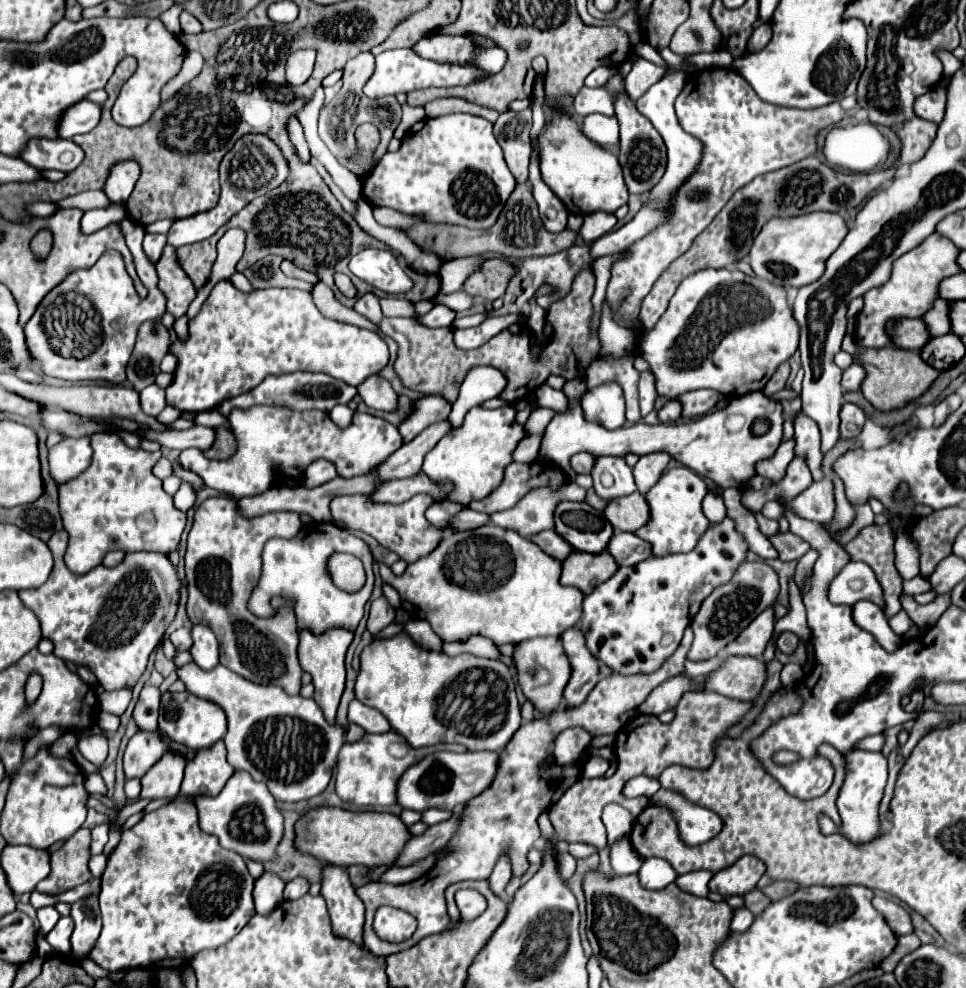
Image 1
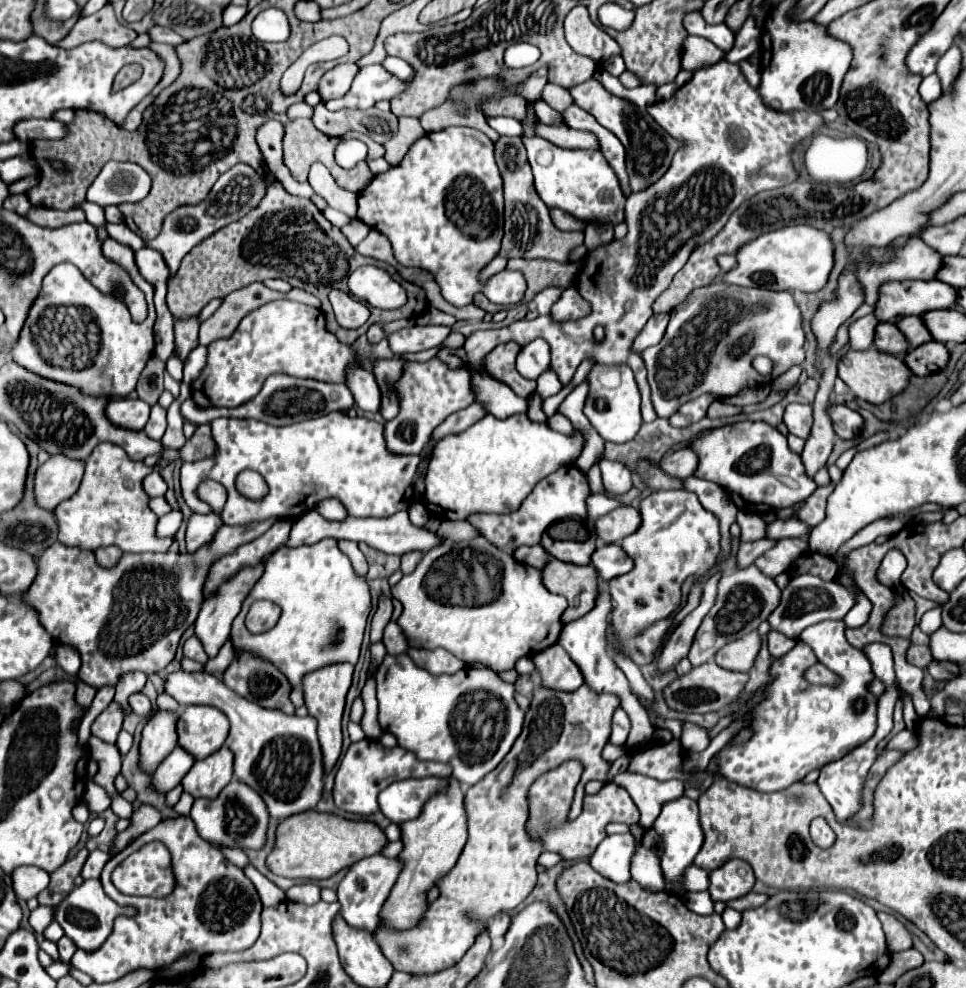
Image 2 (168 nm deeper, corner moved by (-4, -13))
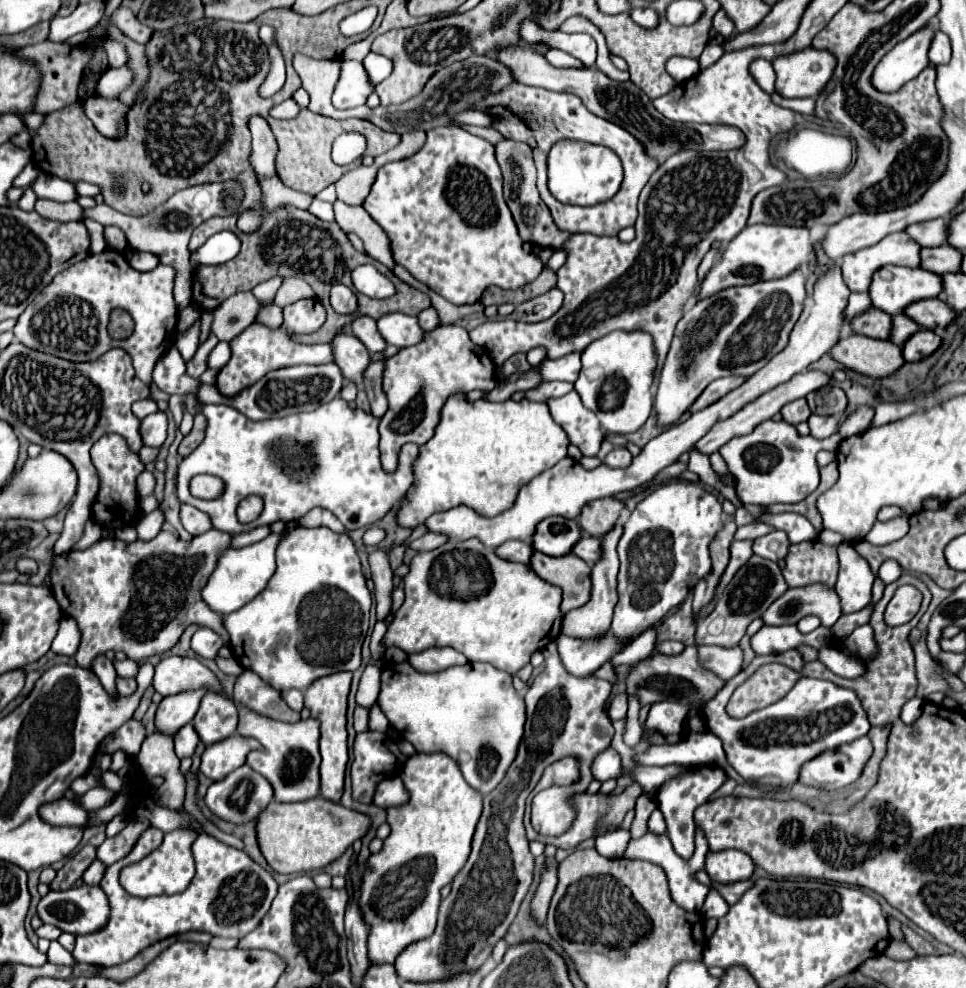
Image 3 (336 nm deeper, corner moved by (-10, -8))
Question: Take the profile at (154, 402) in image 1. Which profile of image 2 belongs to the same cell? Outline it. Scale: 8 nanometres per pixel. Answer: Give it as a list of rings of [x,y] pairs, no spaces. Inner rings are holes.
[[[159,403],[151,407],[151,417],[149,417],[149,423],[145,425],[145,433],[153,439],[161,439],[163,433],[165,433],[165,427],[167,427],[167,409],[161,407]]]

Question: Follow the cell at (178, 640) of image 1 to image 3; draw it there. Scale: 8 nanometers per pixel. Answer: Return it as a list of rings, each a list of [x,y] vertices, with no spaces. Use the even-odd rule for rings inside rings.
[[[201,626],[191,638],[191,650],[203,658],[217,658],[217,652],[223,646],[225,646],[223,638],[205,626]]]

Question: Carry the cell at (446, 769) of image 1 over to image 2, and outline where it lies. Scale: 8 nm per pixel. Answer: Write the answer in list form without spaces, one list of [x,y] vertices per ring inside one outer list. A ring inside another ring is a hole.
[[[447,777],[405,779],[381,791],[381,813],[393,823],[405,823],[421,815],[425,803],[449,787]]]

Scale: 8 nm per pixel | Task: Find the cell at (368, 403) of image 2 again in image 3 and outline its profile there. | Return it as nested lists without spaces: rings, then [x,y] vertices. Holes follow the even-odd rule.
[[[337,332],[329,342],[333,350],[333,360],[341,368],[345,380],[363,384],[363,372],[369,366],[369,352],[363,342],[359,342],[349,332]]]

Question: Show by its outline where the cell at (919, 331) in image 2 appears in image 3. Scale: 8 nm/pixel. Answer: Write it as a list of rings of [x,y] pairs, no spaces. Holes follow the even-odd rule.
[[[895,314],[895,316],[891,316],[891,334],[889,334],[889,340],[893,344],[897,344],[897,346],[903,346],[907,336],[911,336],[911,332],[915,332],[915,330],[919,330],[919,326],[913,320],[909,320],[903,314]]]

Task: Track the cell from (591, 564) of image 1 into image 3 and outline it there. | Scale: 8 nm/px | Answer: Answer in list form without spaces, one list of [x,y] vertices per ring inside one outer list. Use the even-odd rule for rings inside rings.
[[[533,552],[529,566],[539,578],[563,590],[563,602],[561,602],[563,614],[587,602],[589,588],[591,588],[591,582],[589,582],[591,568],[587,566],[587,562],[575,558],[573,554],[555,558],[541,552]]]

